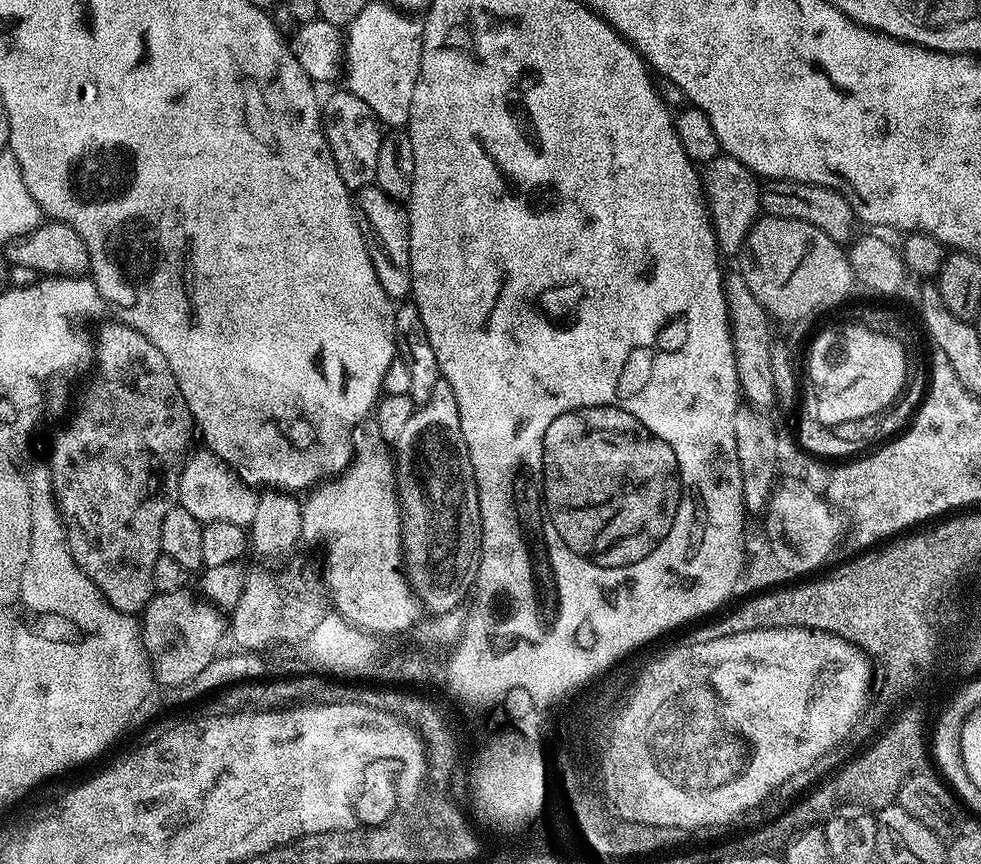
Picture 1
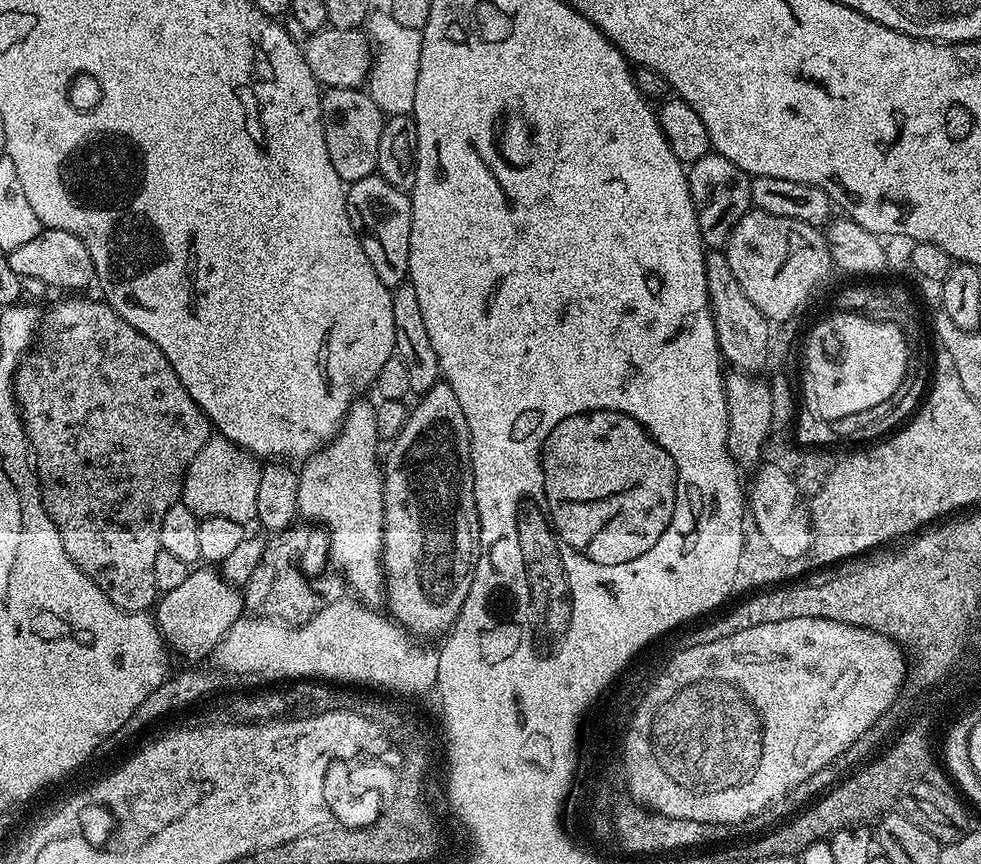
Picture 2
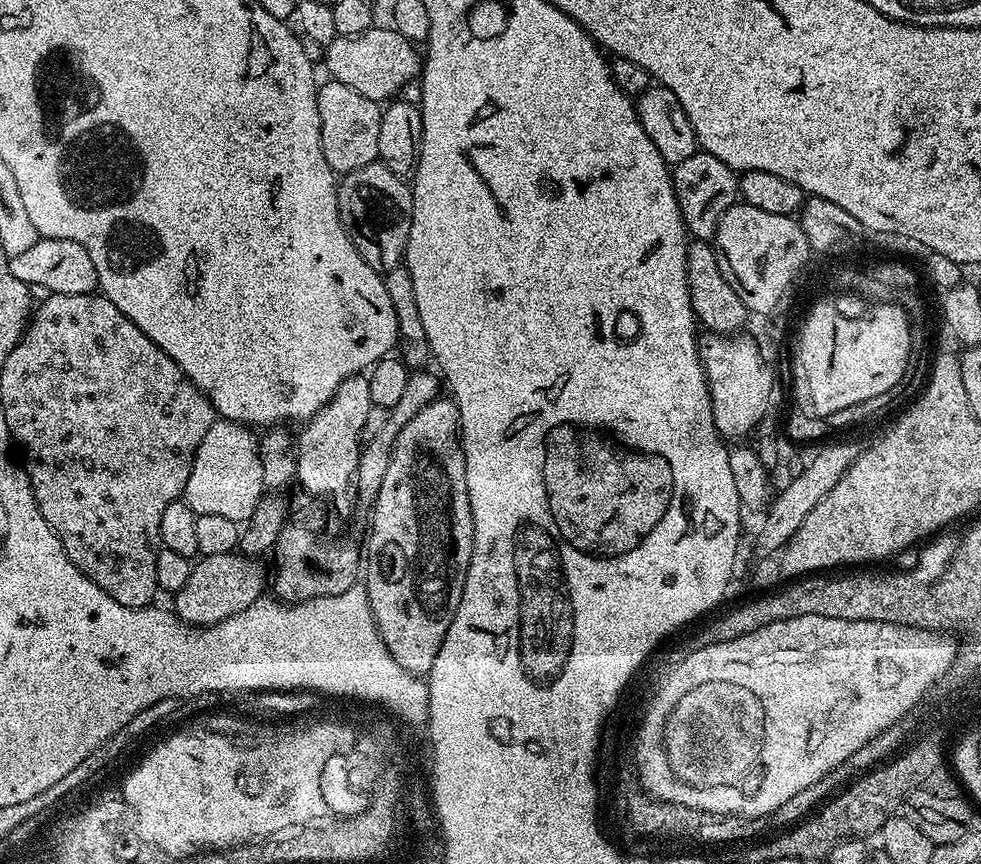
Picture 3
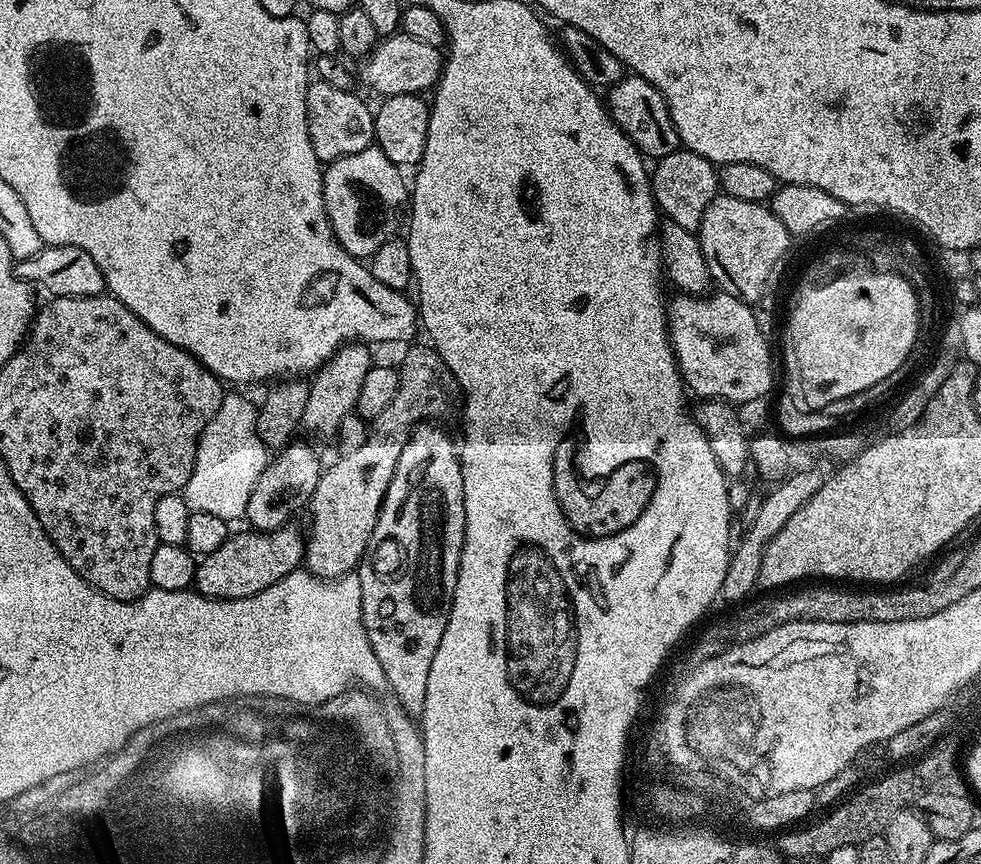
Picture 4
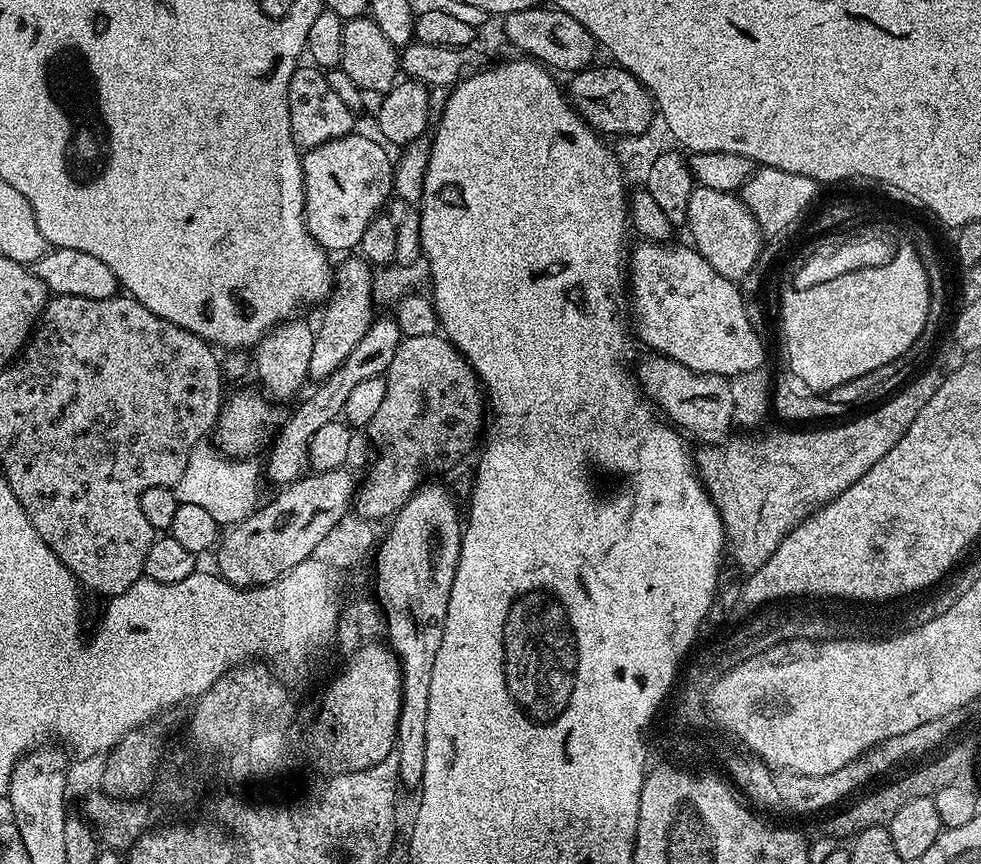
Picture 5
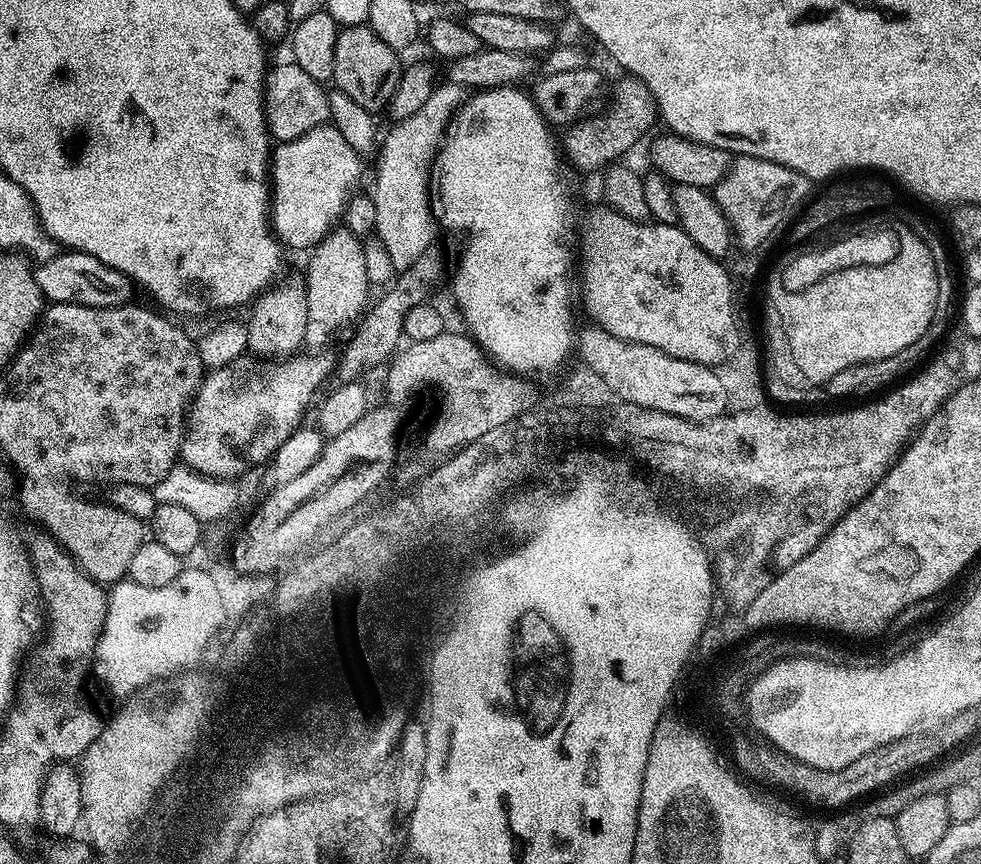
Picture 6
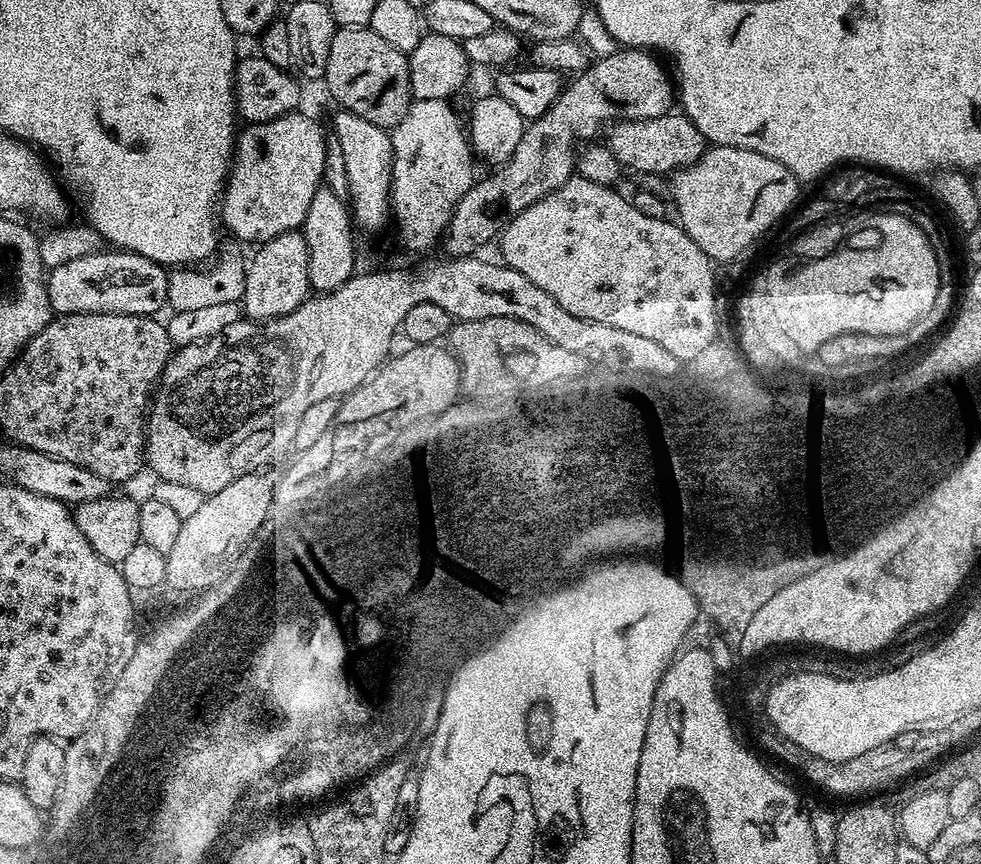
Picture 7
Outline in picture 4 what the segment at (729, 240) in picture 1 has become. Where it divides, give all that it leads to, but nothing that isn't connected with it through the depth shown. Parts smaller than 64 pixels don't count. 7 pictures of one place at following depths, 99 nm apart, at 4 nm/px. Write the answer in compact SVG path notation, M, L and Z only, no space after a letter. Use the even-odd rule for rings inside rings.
M683 146L677 148L675 152L659 157L655 164L650 175L657 209L667 219L678 222L682 230L696 232L702 222L702 214L706 214L706 206L710 206L712 199L720 192L717 165L702 158L702 154L694 154Z

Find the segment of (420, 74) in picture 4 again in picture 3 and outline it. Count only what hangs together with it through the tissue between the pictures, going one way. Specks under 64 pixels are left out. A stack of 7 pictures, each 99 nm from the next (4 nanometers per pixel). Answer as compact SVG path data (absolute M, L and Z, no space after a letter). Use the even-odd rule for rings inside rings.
M373 26L367 28L362 34L357 36L337 36L336 39L330 41L324 49L323 67L328 67L327 75L333 80L342 82L346 86L350 86L350 90L358 90L358 94L362 94L362 98L370 98L377 102L388 102L393 99L404 88L404 84L408 84L417 79L422 71L422 56L418 51L417 45L411 40L402 38L402 34L398 34L391 26Z

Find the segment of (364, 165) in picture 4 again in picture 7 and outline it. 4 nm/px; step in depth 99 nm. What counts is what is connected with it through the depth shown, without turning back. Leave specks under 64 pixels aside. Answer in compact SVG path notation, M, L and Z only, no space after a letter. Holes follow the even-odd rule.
M303 111L288 112L285 116L274 118L265 124L248 124L237 135L232 153L228 179L218 205L218 220L240 240L251 246L262 245L278 234L286 234L303 229L306 210L310 210L310 198L321 188L324 179L326 146L325 129L320 129L316 120L303 116Z

